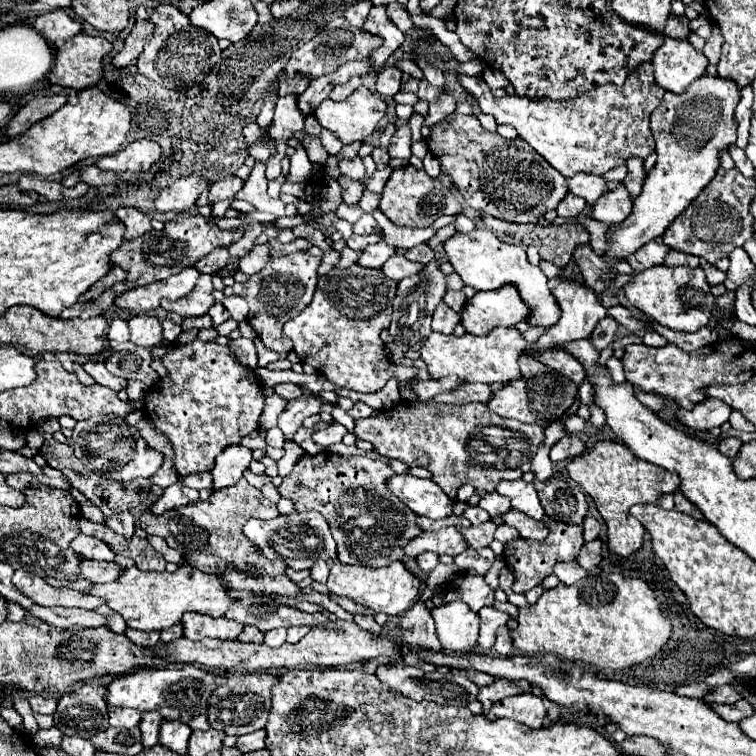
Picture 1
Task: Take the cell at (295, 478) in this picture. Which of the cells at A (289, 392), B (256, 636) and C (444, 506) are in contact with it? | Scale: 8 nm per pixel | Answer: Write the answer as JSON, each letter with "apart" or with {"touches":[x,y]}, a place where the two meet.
{"A":"apart","B":"apart","C":{"touches":[398,497]}}

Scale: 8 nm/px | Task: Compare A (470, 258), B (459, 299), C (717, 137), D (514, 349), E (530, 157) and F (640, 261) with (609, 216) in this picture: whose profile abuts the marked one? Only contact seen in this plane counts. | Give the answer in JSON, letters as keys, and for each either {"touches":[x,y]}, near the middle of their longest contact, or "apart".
{"A":"apart","B":"apart","C":{"touches":[626,217]},"D":"apart","E":"apart","F":"apart"}

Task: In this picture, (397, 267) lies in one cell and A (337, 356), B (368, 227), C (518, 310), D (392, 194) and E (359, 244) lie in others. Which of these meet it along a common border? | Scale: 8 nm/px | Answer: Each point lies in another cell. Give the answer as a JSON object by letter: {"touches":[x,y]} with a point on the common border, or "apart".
{"A":{"touches":[388,276]},"B":"apart","C":"apart","D":"apart","E":"apart"}

